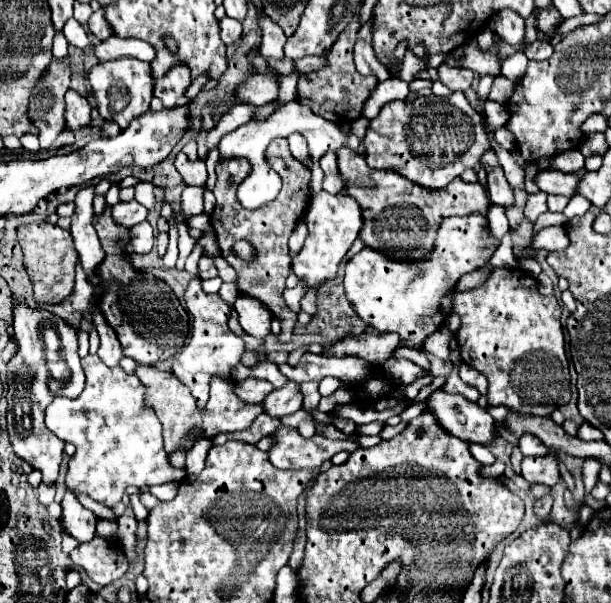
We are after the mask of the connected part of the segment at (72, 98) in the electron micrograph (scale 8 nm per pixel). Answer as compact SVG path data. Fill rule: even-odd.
M74 89L66 91L66 127L78 129L90 123L90 103L84 95L80 95Z

